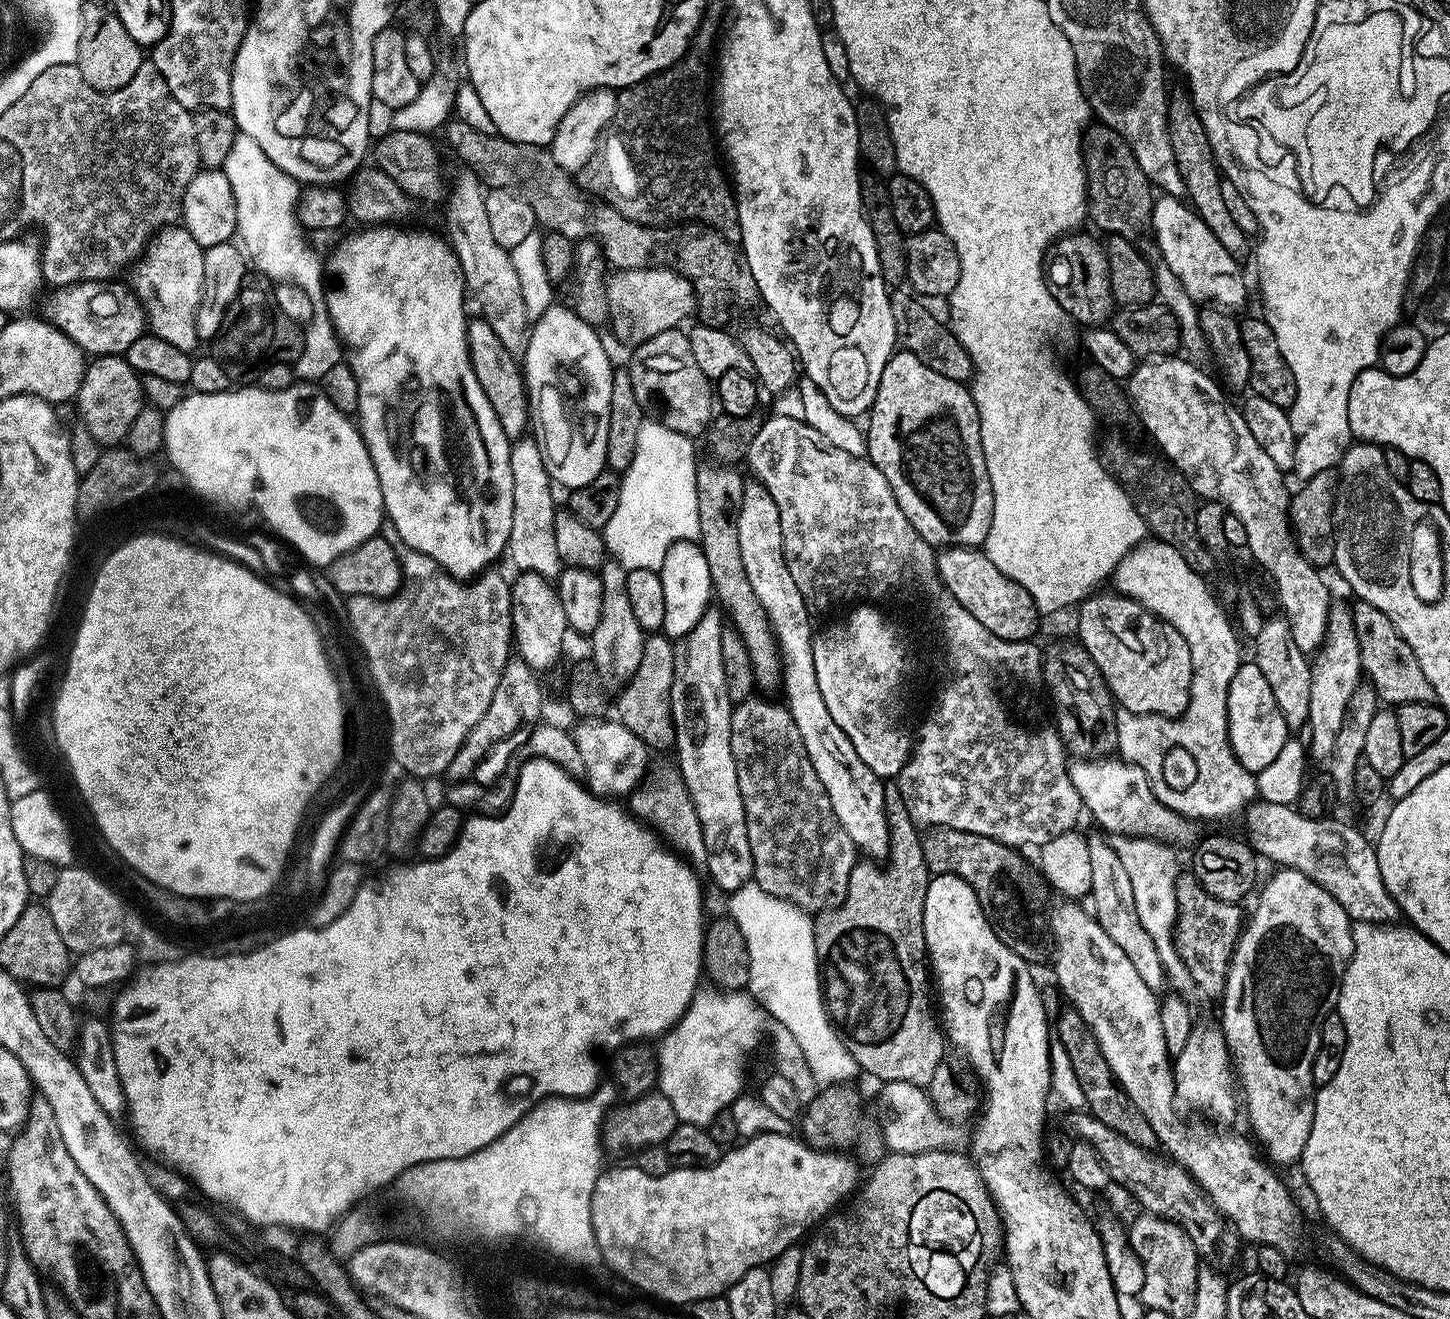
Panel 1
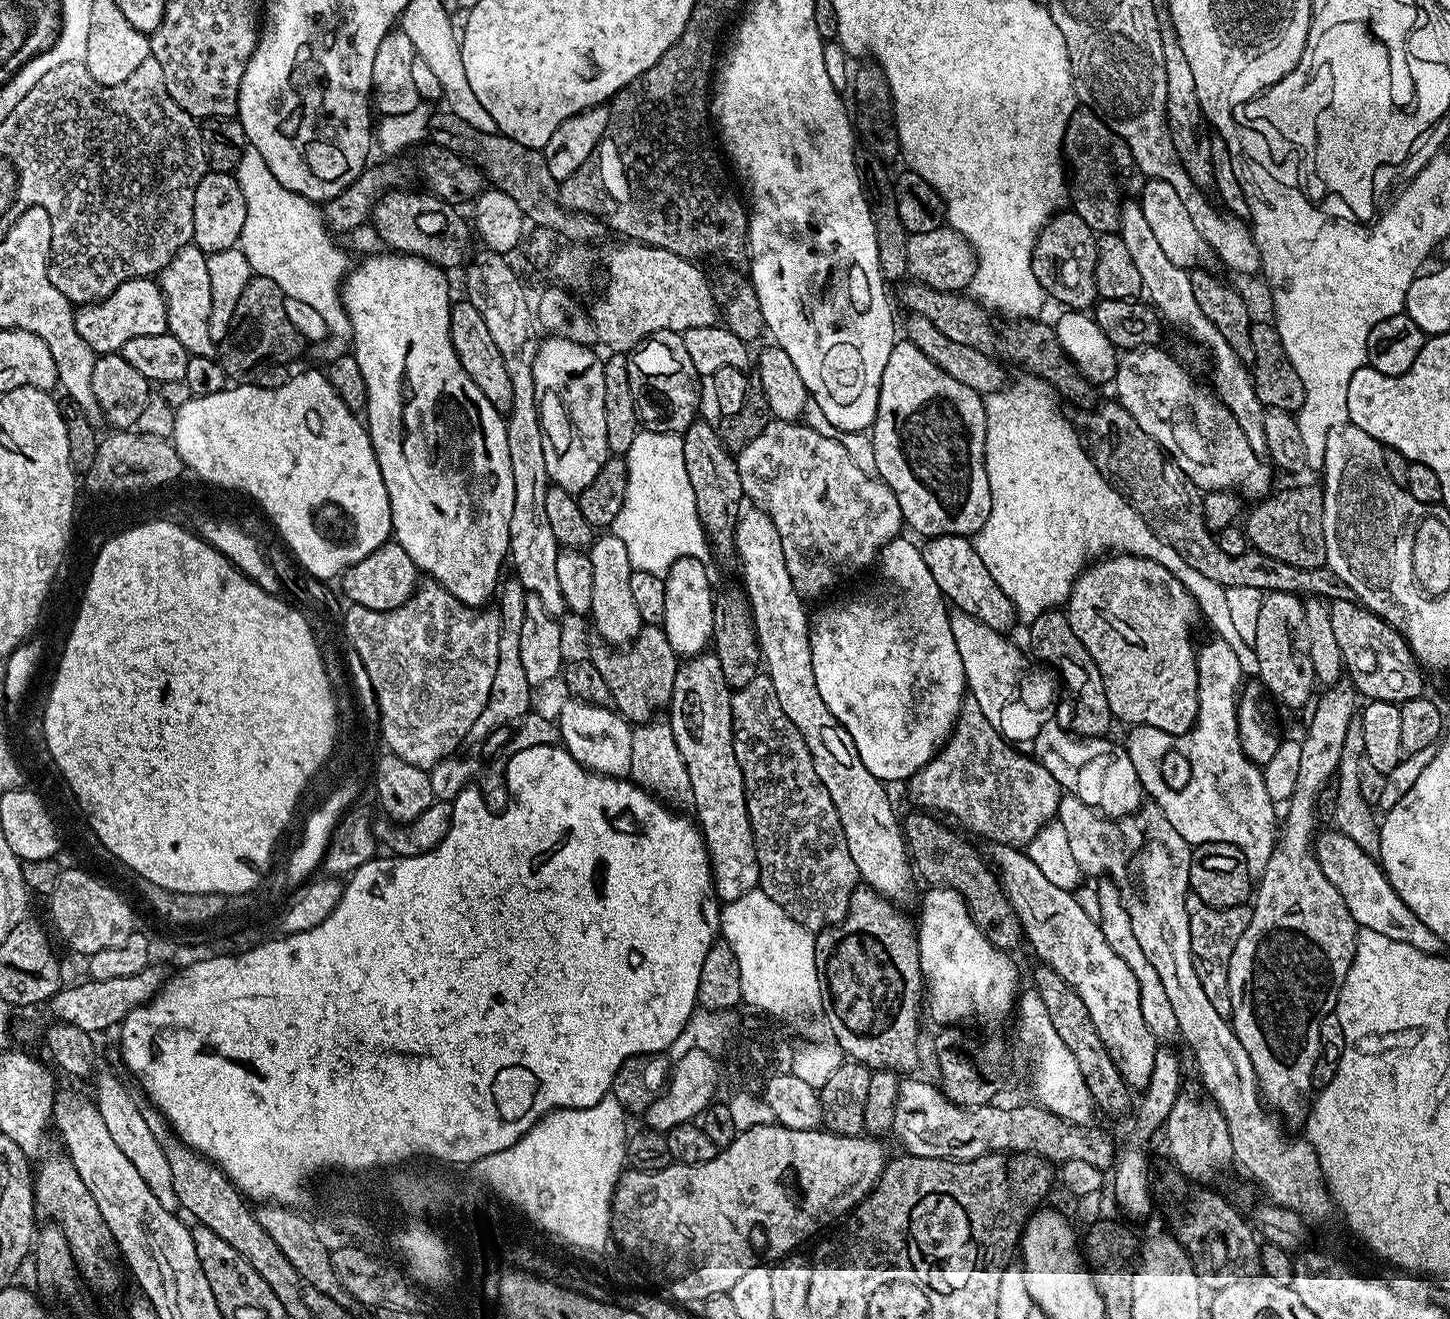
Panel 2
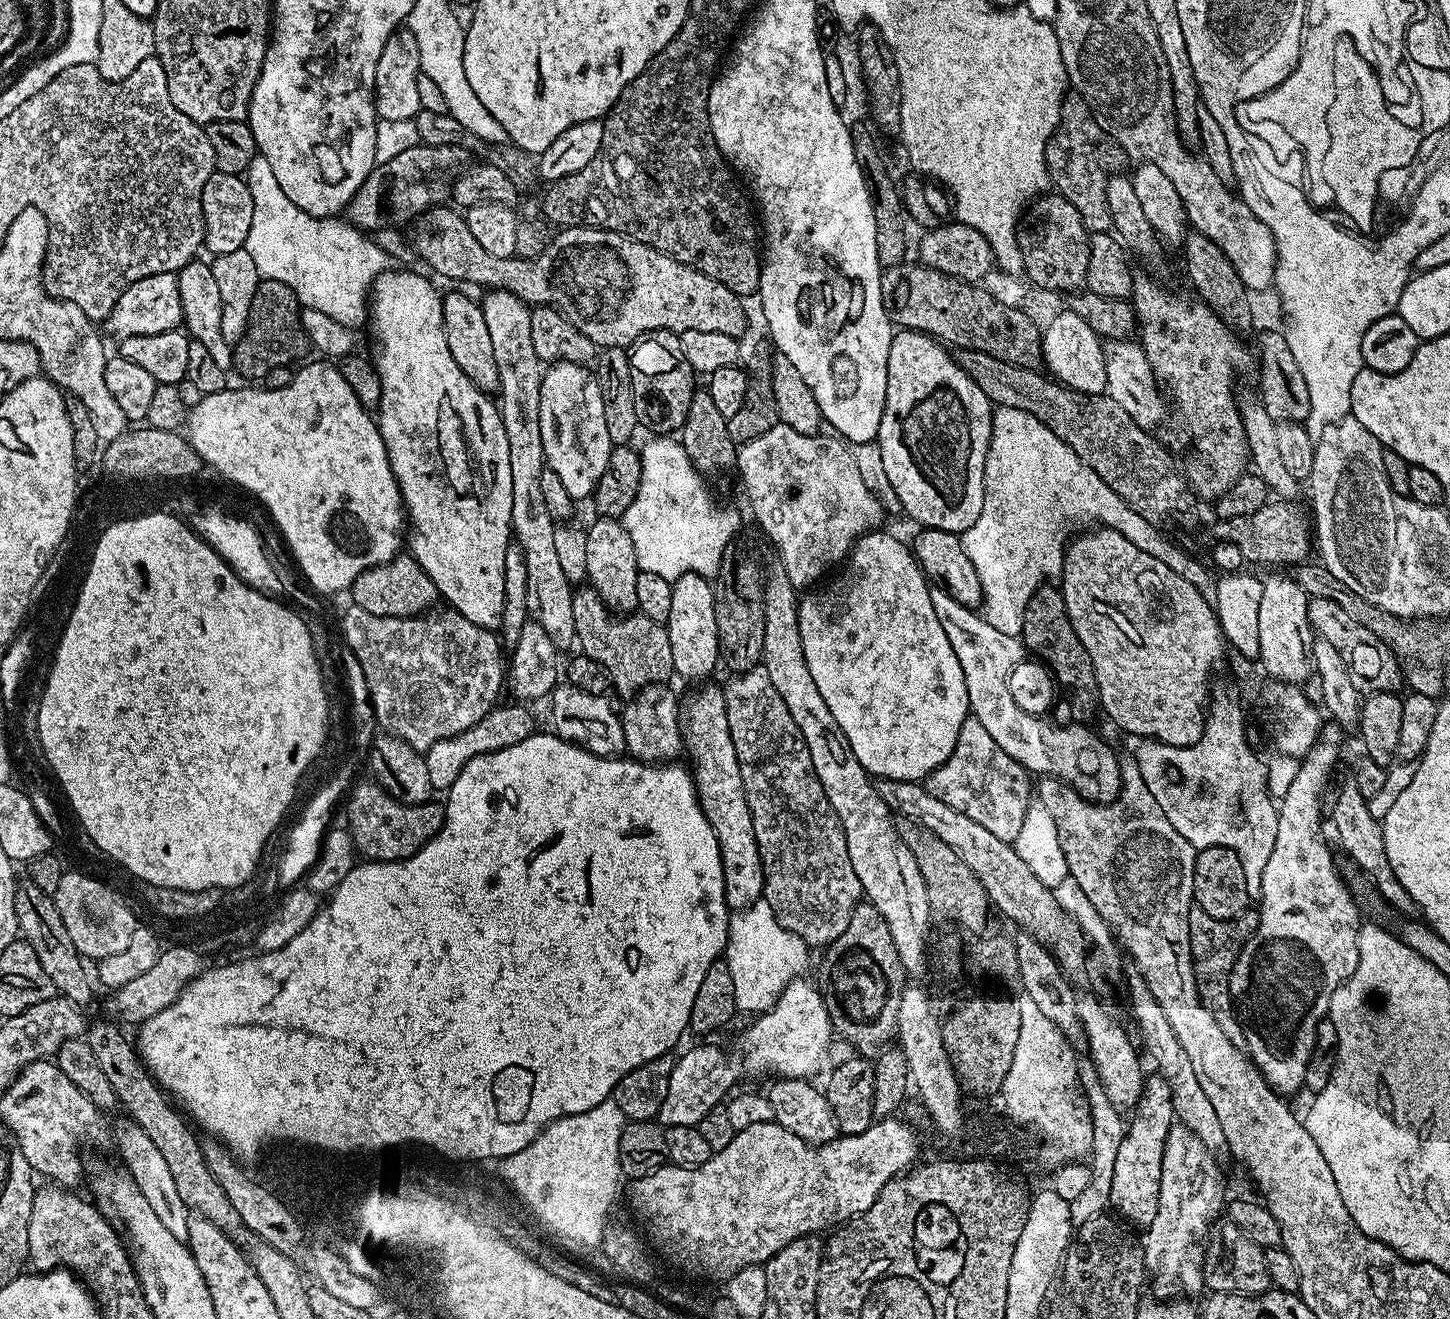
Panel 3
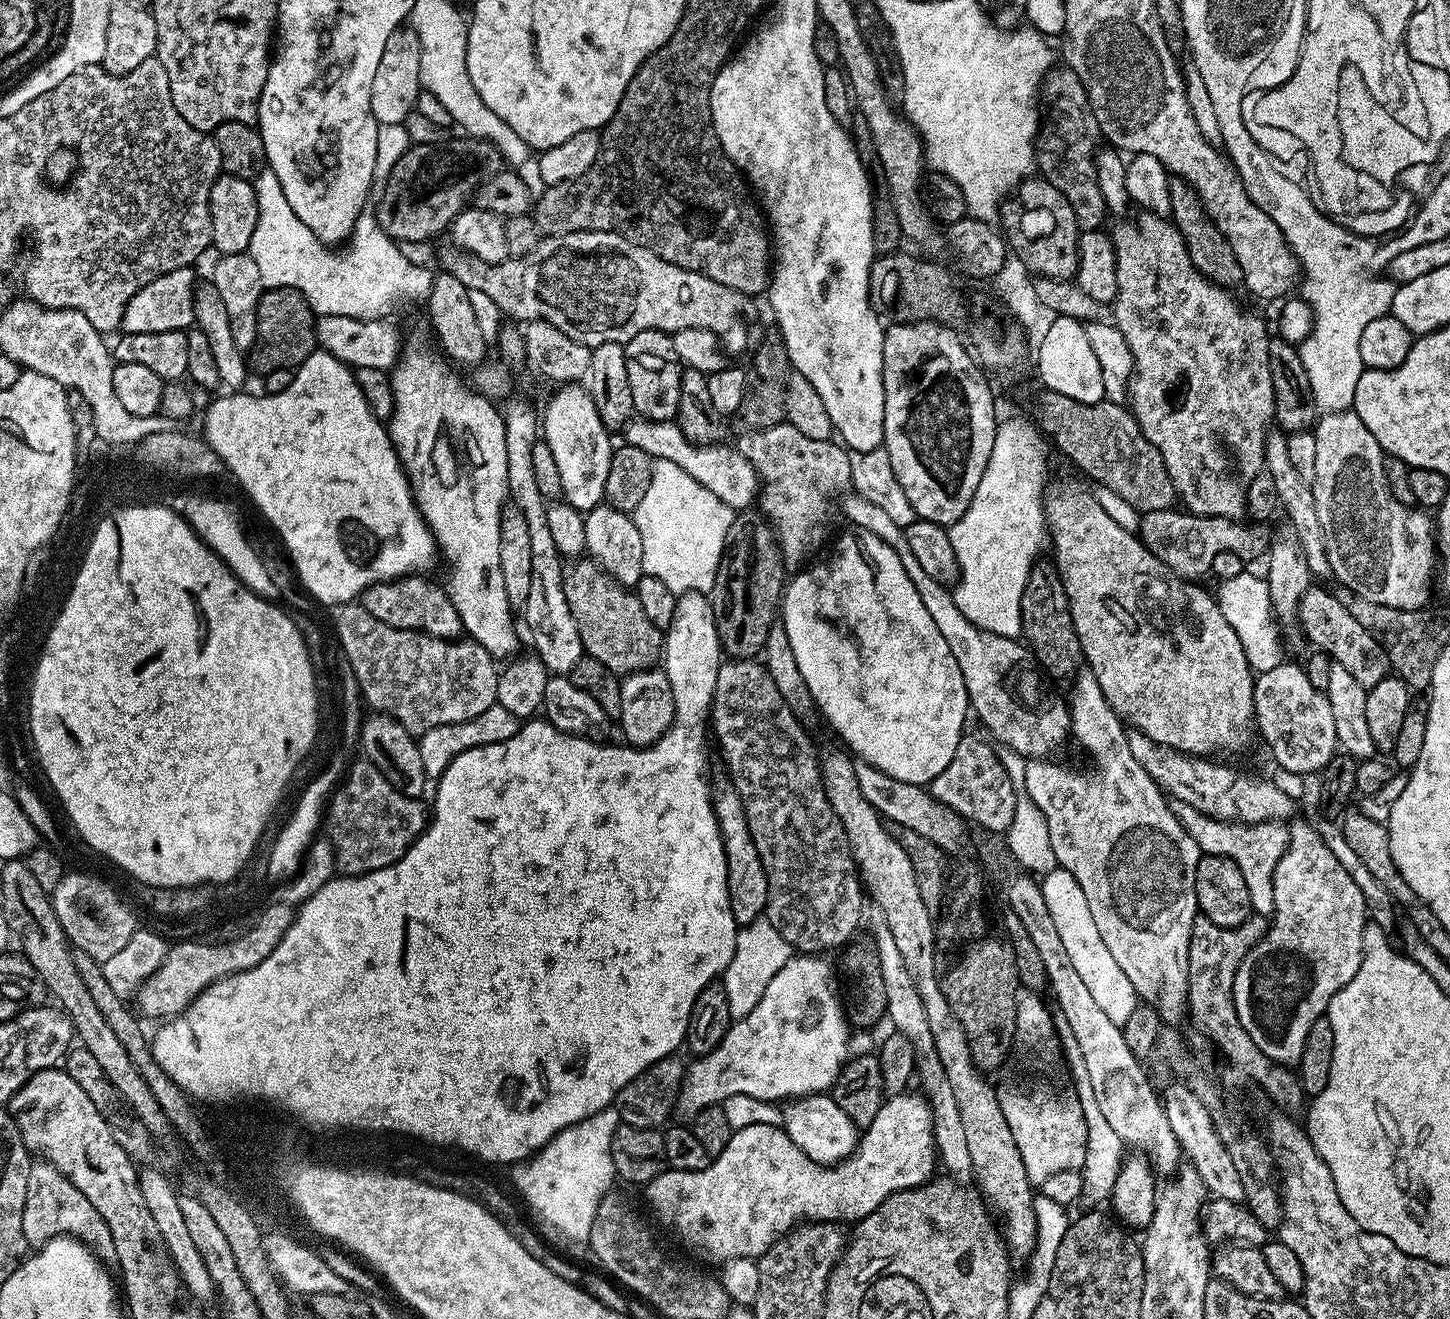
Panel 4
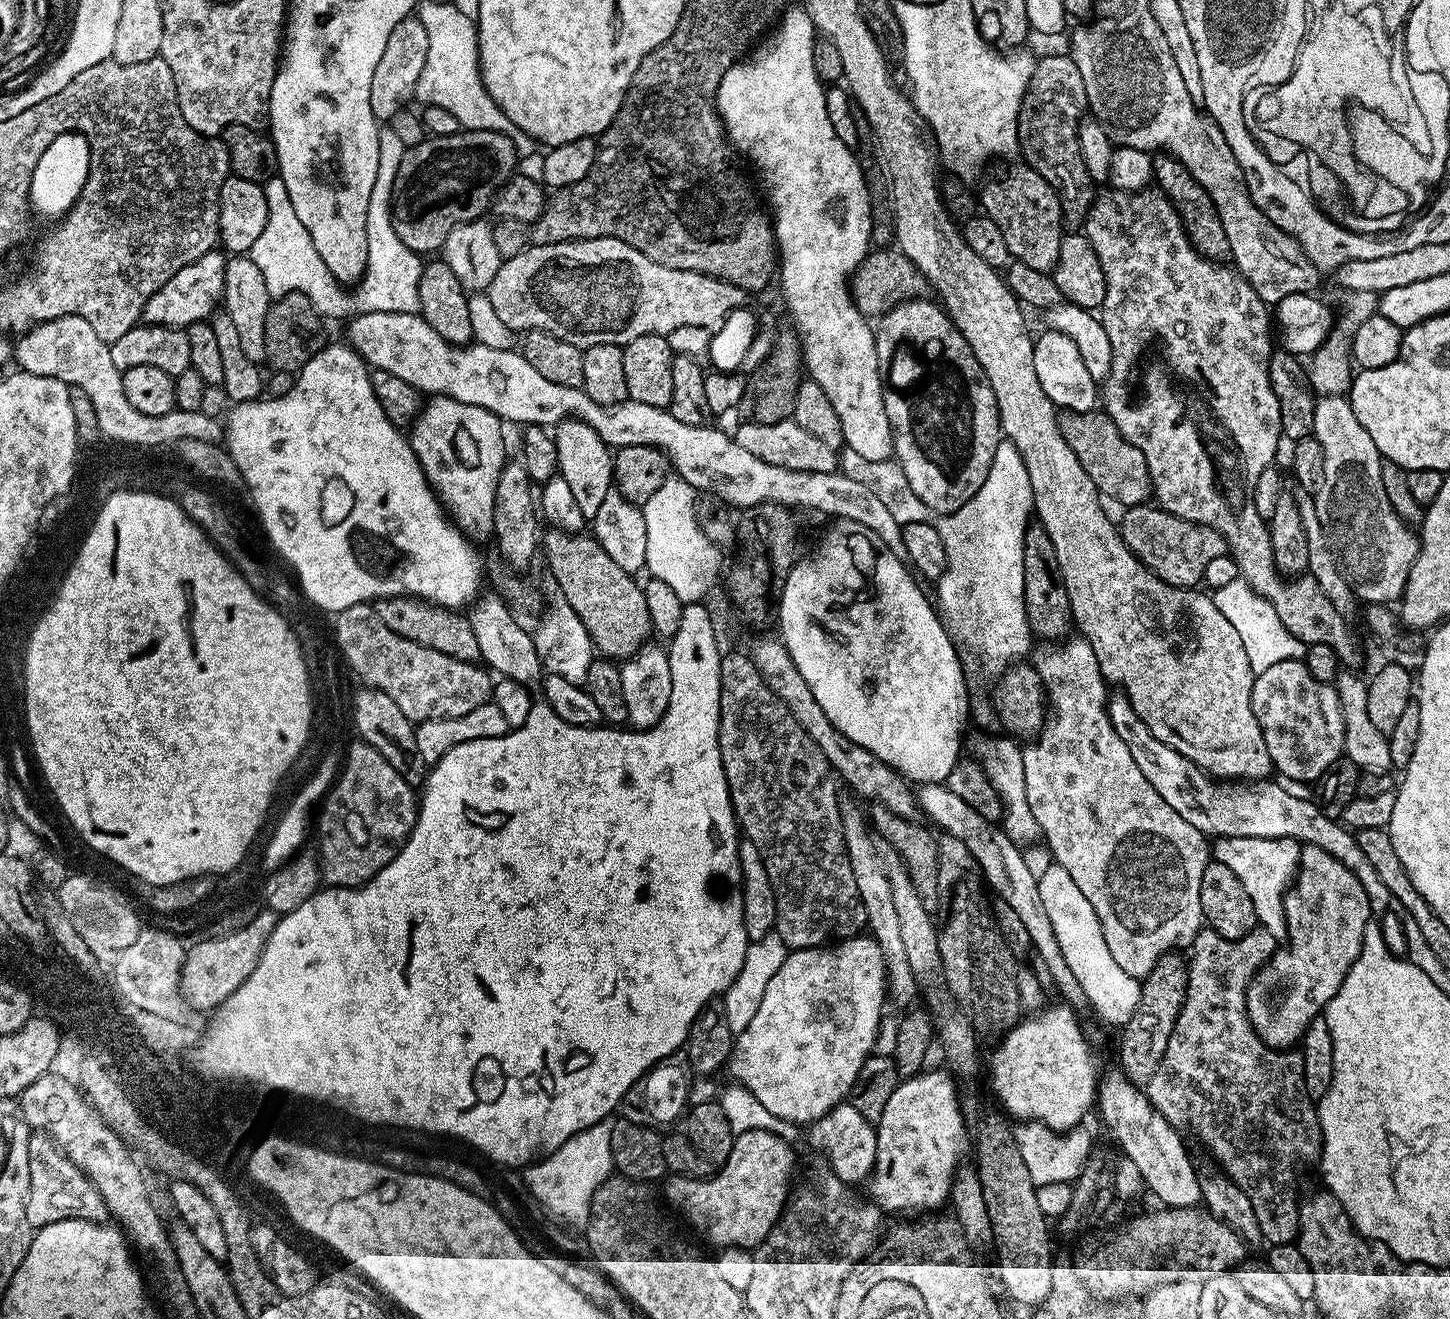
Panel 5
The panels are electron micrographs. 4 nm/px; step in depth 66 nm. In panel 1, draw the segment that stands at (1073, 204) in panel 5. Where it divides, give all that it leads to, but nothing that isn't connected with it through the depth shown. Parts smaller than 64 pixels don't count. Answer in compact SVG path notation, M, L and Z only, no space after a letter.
M1096 122L1084 133L1084 167L1088 174L1088 214L1087 219L1093 220L1104 234L1115 234L1136 238L1140 231L1147 229L1152 223L1152 202L1154 186L1142 174L1142 166L1138 166L1138 158L1130 150L1128 143L1112 128Z

